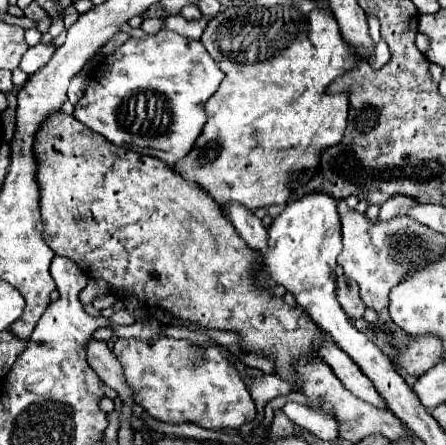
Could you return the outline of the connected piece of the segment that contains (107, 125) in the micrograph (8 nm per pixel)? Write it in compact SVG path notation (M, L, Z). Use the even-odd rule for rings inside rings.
M160 30L158 34L152 34L144 40L128 38L118 50L114 50L114 54L104 58L102 68L90 76L84 96L74 106L74 116L90 130L102 134L108 142L160 158L168 166L174 166L192 150L196 138L200 136L206 124L204 104L218 90L222 78L224 72L216 66L210 54L206 54L206 48L198 40L190 40L172 30ZM138 114L148 114L140 128L136 124Z

